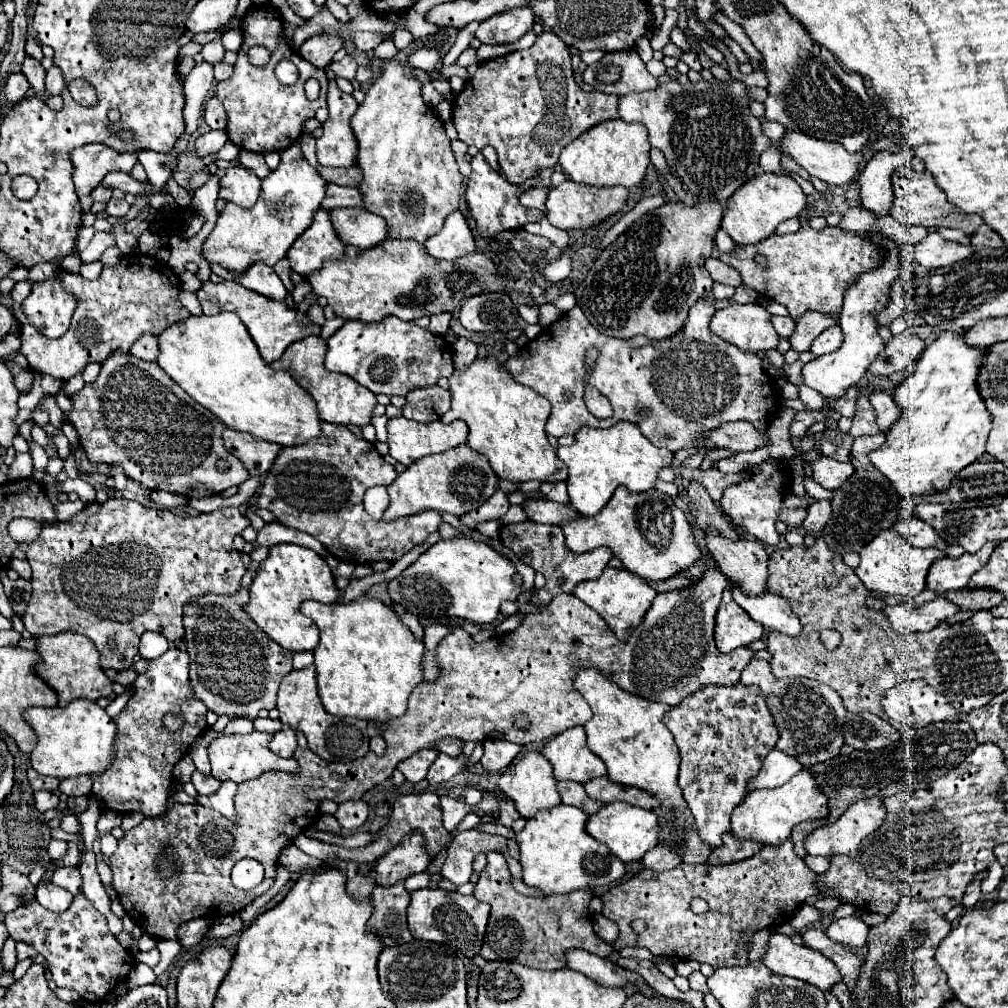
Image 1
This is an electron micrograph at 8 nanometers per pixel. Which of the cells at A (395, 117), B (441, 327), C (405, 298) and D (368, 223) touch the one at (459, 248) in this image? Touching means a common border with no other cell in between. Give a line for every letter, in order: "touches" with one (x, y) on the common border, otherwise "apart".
A: touches (443, 224)
B: apart
C: touches (445, 259)
D: apart

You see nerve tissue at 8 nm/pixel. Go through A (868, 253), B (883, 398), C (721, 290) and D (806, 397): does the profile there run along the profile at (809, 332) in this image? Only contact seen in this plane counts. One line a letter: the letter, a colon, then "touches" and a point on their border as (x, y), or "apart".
A: touches (818, 311)
B: apart
C: apart
D: apart

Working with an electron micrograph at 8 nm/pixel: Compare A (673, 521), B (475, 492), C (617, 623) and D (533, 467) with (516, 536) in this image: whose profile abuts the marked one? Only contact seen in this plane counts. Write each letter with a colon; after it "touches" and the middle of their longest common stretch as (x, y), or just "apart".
A: touches (586, 550)
B: apart
C: touches (589, 579)
D: apart

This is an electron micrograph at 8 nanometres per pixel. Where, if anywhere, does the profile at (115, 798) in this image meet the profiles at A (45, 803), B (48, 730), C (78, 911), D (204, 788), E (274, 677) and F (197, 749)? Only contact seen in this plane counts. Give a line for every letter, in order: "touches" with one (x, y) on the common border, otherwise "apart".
A: apart
B: touches (114, 750)
C: apart
D: apart
E: touches (191, 683)
F: touches (197, 737)

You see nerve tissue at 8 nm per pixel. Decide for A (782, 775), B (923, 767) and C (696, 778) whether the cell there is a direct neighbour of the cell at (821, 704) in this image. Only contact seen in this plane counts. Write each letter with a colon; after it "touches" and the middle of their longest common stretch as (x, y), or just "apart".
A: touches (790, 755)
B: touches (824, 760)
C: touches (767, 708)

